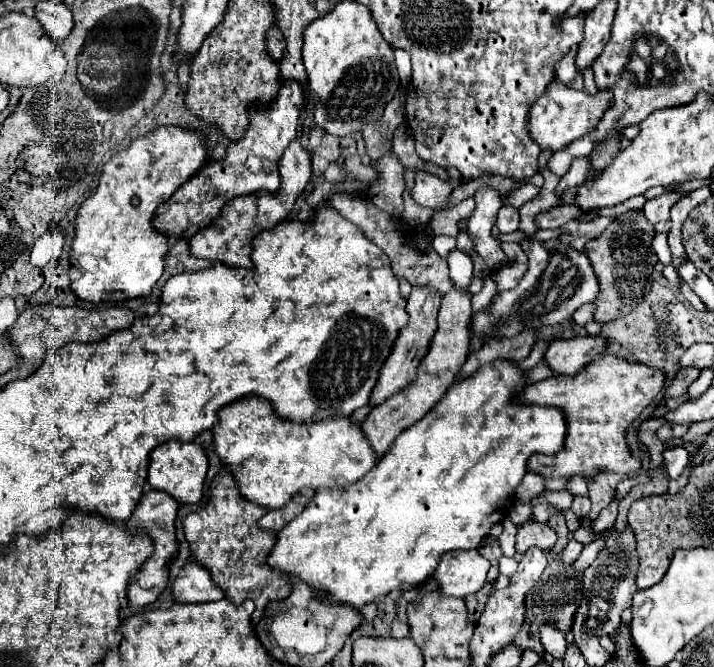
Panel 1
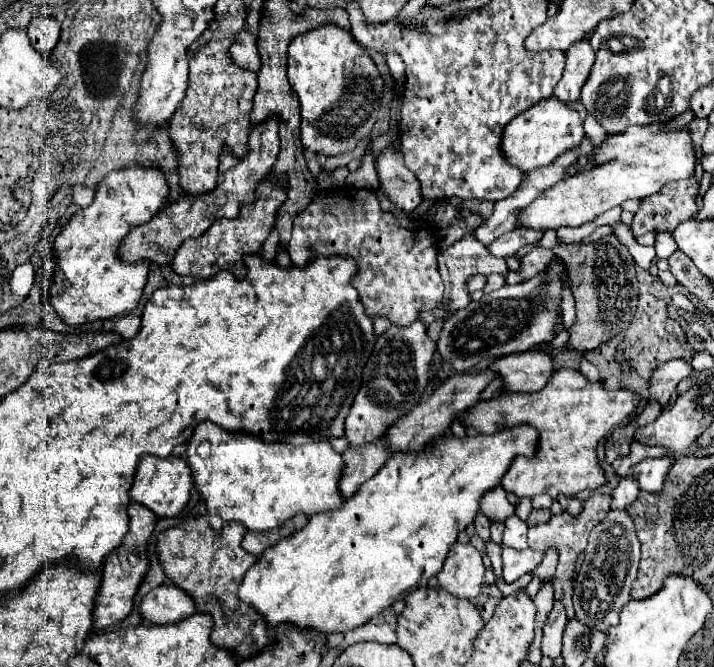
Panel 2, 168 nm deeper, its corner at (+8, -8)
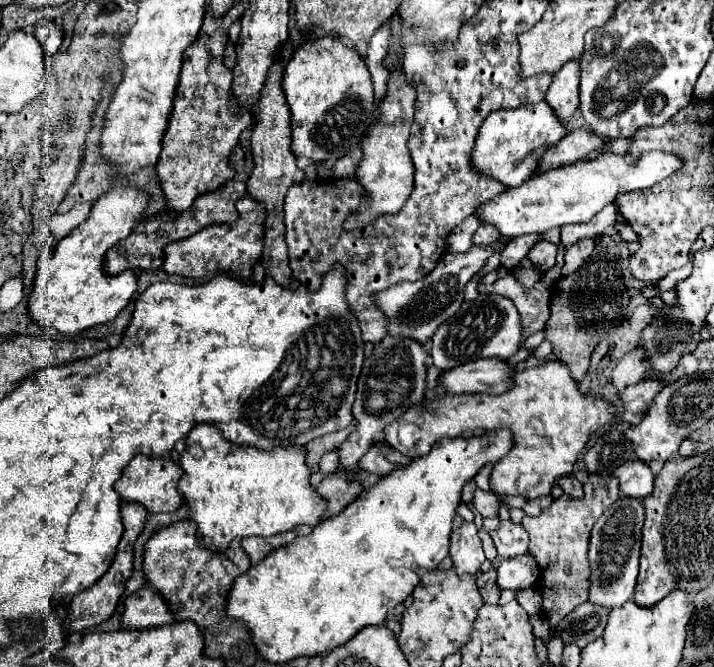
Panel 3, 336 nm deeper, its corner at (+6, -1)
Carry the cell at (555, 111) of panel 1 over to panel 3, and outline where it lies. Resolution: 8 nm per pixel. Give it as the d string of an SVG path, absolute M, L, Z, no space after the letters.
M545 100L513 110L497 110L489 114L479 128L473 148L473 166L513 188L531 178L543 152L555 146L563 136L567 136L567 126L559 124L559 116L551 112L551 106L545 104Z

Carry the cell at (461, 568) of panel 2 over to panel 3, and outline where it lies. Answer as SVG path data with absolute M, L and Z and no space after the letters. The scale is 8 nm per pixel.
M463 522L461 528L451 532L449 558L453 560L453 568L455 572L459 572L459 576L477 574L481 570L481 564L485 562L485 552L475 524Z

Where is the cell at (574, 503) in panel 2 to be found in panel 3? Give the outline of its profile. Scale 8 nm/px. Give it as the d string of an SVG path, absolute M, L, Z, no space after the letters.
M565 476L565 478L559 478L557 484L561 486L561 490L567 494L567 496L583 496L583 490L581 490L581 482L575 478L575 476Z

